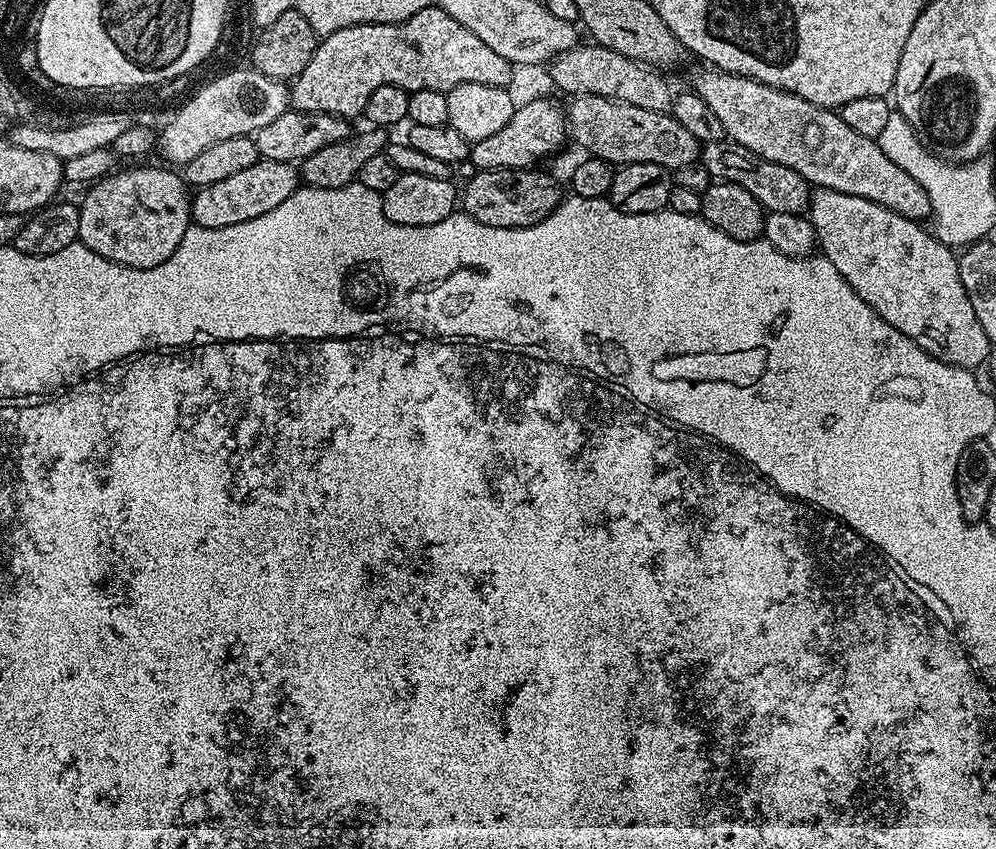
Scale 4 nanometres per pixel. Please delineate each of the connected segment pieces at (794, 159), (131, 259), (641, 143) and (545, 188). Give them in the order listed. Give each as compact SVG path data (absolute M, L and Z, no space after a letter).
M719 70L704 71L708 72L700 72L696 76L695 95L700 96L702 102L710 106L710 110L714 110L718 122L722 122L725 137L730 138L731 143L742 145L761 160L778 162L782 166L790 166L790 170L798 170L798 174L802 174L802 178L806 178L809 185L816 188L829 188L842 194L861 196L917 222L929 219L932 202L920 181L915 180L909 172L902 170L894 162L890 162L890 158L882 154L876 140L866 138L866 134L858 134L850 126L846 126L839 111L811 104L806 102L806 98L798 98L792 92L783 92L781 88L750 80L747 76L735 76L733 72Z
M124 166L97 180L78 204L79 243L124 268L153 268L166 262L192 219L192 196L183 175L168 166L140 167L144 166Z
M586 94L585 96L573 96L566 104L566 132L580 148L585 148L588 156L596 156L599 160L619 166L622 164L637 164L638 162L650 162L669 170L675 170L682 166L690 166L697 163L702 151L701 141L685 130L682 125L668 112L655 112L654 110L642 110L639 106L630 106L626 102L611 100L605 96Z
M499 168L494 171L475 171L460 192L464 214L492 229L516 229L542 221L560 204L562 193L557 184L537 169Z

